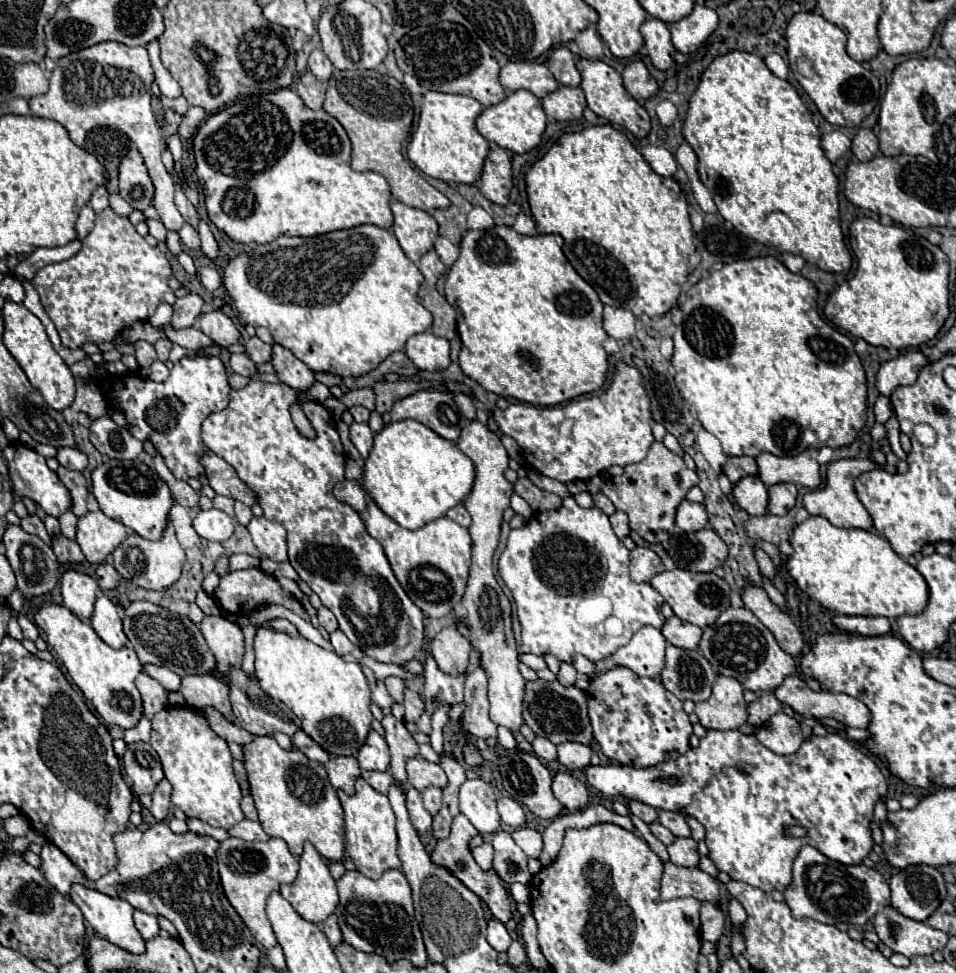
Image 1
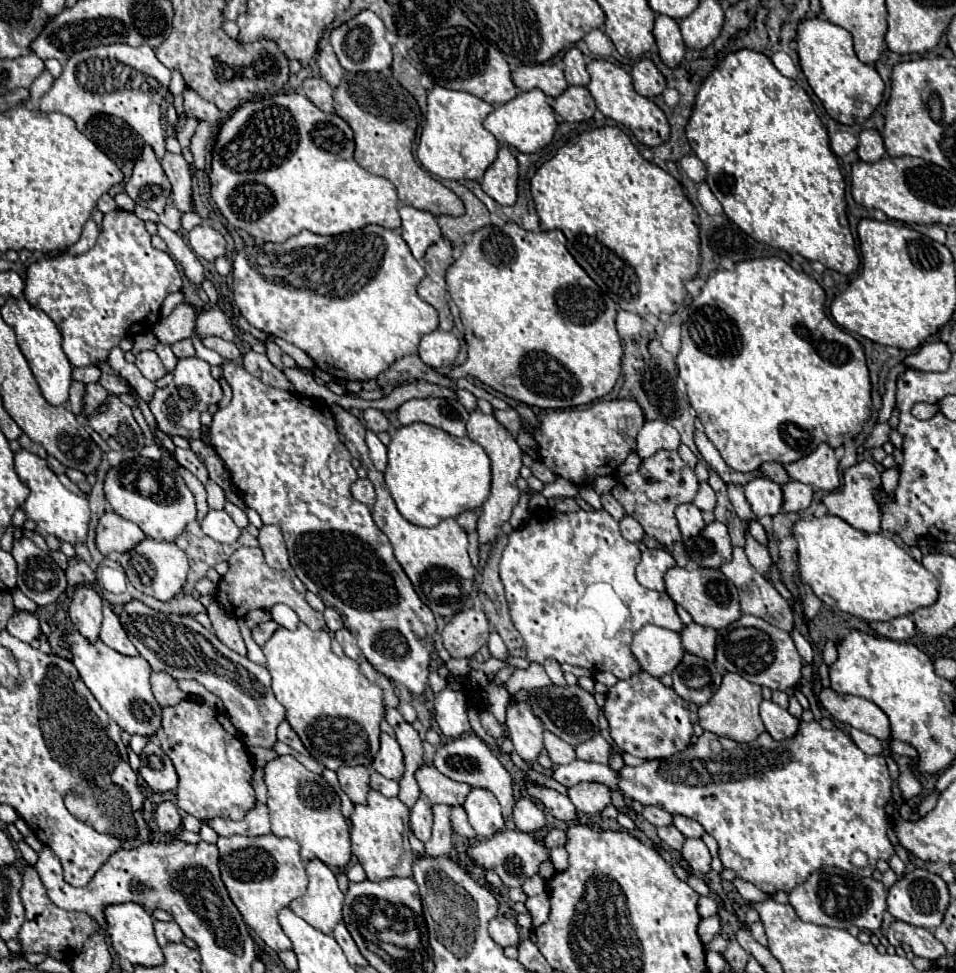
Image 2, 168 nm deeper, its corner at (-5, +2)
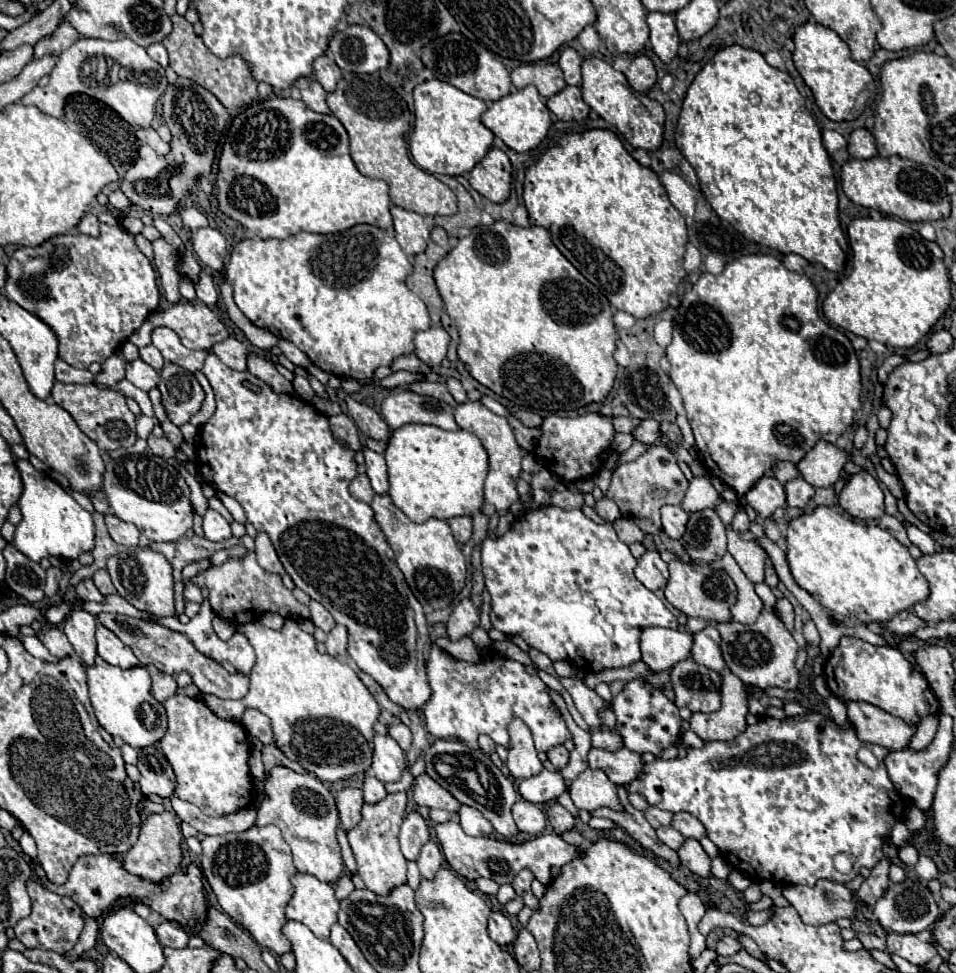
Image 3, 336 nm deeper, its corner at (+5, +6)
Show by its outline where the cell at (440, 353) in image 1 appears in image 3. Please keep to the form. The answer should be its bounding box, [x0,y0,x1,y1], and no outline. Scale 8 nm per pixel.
[415,328,449,366]

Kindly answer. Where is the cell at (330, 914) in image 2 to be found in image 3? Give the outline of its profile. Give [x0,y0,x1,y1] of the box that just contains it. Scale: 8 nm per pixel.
[287,874,339,938]

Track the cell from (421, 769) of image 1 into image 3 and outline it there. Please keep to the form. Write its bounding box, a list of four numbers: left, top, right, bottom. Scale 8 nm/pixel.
[413,774,459,814]

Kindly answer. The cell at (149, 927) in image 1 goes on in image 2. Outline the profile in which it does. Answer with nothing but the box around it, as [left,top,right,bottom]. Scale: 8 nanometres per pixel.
[153,920,183,946]

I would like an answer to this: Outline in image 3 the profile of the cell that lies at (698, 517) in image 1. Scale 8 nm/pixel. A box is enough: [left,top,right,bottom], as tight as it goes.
[661,506,687,540]

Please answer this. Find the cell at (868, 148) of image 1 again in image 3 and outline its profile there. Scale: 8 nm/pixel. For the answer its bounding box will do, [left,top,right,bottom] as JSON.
[847,128,877,160]

